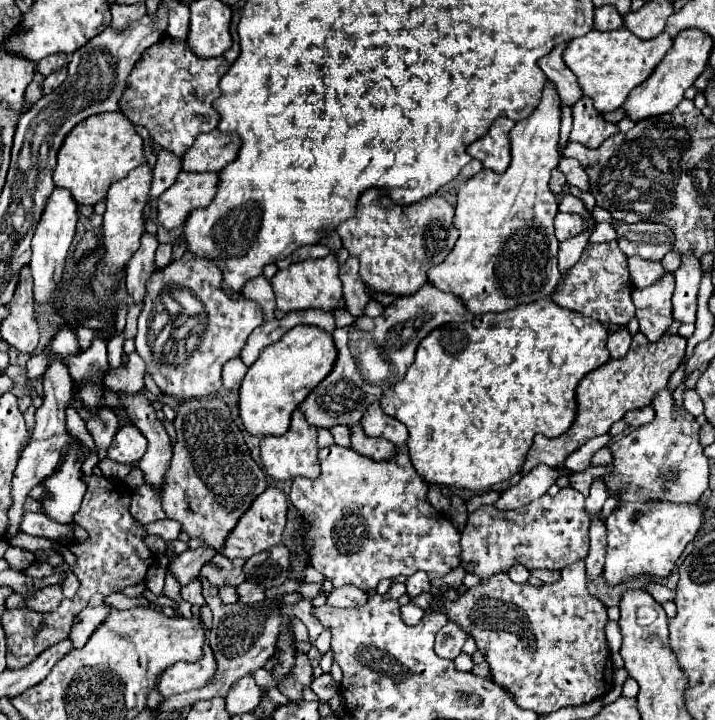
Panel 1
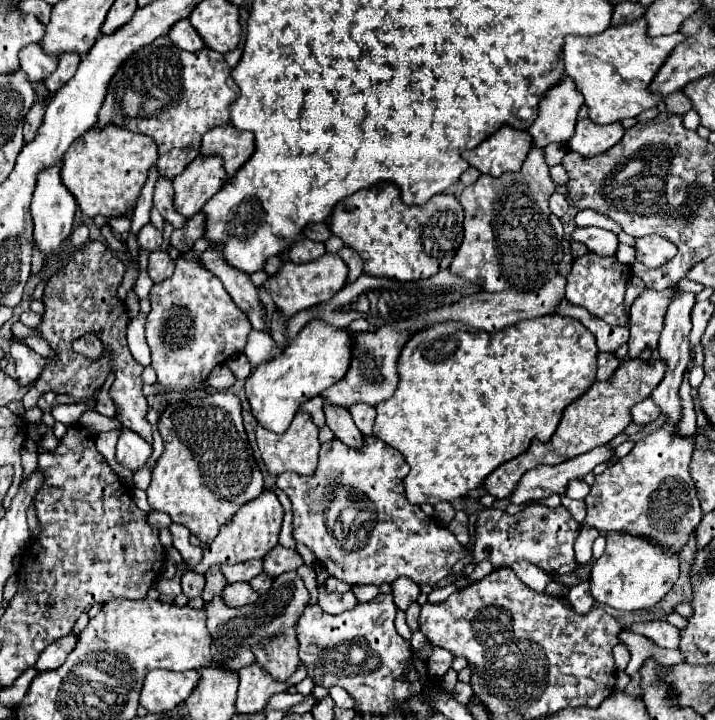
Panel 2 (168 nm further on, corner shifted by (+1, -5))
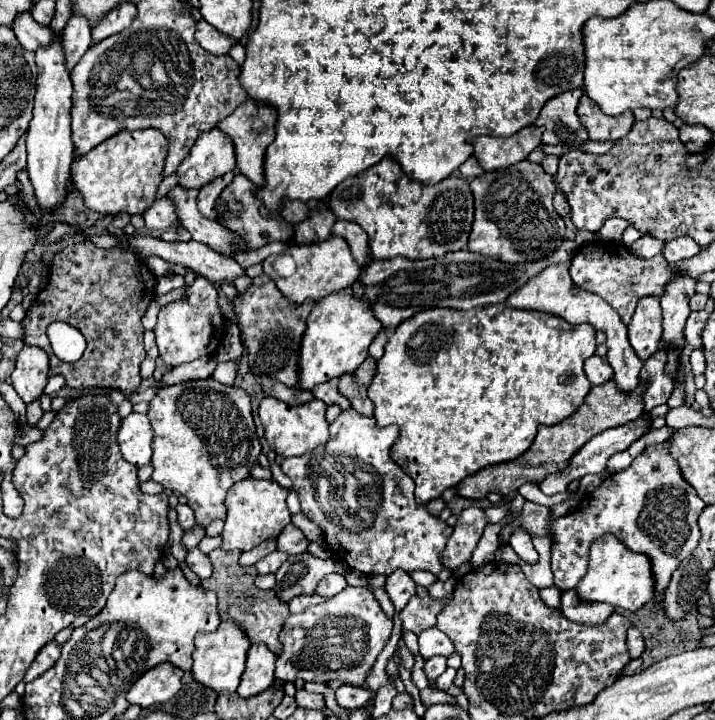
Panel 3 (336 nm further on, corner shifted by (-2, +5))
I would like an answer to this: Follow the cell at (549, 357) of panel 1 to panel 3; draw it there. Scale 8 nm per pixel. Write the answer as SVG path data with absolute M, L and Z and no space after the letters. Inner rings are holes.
M504 303L476 307L468 313L438 307L426 309L396 327L376 365L368 397L374 403L376 423L380 427L394 423L400 429L400 437L392 445L390 457L414 479L416 501L426 505L428 501L438 499L444 489L458 485L464 477L488 465L520 457L532 445L540 423L556 425L576 413L592 387L582 365L596 351L594 335L596 331L588 323L570 325L556 315L508 309ZM436 339L440 339L436 357L424 359L424 355L434 351L432 341ZM408 349L414 349L414 355L410 355Z

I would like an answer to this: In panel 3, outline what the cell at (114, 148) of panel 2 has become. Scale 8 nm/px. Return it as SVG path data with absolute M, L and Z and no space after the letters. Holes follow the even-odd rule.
M158 129L120 131L72 163L72 181L82 193L86 207L92 211L106 215L116 215L120 211L126 211L128 215L144 213L156 199L166 153L168 139Z

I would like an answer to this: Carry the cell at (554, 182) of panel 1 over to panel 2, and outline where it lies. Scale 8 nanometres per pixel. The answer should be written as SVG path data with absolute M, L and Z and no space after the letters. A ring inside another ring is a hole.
M555 191L555 193L551 195L551 199L549 199L549 205L551 205L551 211L553 211L557 217L563 217L563 215L567 213L567 209L569 209L569 199L567 199L567 195Z

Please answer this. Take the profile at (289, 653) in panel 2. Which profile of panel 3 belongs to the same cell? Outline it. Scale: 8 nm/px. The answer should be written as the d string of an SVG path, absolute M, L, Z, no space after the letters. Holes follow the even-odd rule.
M214 549L210 553L214 573L202 581L204 589L210 589L218 595L218 613L224 621L236 621L246 635L250 637L252 643L266 643L272 653L280 653L282 645L278 641L278 633L282 631L284 619L288 617L288 605L276 597L276 593L262 591L254 585L254 579L258 577L256 567L242 567L240 565L240 549L236 551L224 551L224 549Z

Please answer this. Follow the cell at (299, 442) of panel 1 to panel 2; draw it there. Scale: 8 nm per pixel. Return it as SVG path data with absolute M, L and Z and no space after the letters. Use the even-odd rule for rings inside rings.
M297 411L291 427L281 435L271 433L259 425L255 427L255 435L257 435L257 445L261 451L263 463L271 475L281 475L285 471L295 471L299 475L313 475L315 473L317 457L319 457L319 439L317 439L319 429L315 427L315 423L311 421L311 417L307 413Z

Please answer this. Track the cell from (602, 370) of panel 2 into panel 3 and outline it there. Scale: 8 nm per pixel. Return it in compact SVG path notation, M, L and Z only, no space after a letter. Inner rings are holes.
M598 355L588 357L588 361L584 363L584 373L592 385L602 385L612 379L612 367L608 365L606 357L598 357Z

